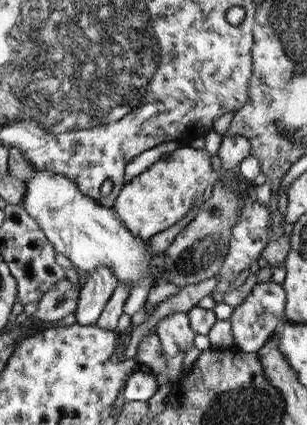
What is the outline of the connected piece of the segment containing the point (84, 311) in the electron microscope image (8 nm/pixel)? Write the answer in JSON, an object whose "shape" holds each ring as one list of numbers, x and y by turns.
{"shape":[[99,266,87,276,87,281,79,290,78,306,73,313,76,323,95,325,116,287,117,278,107,266]]}

